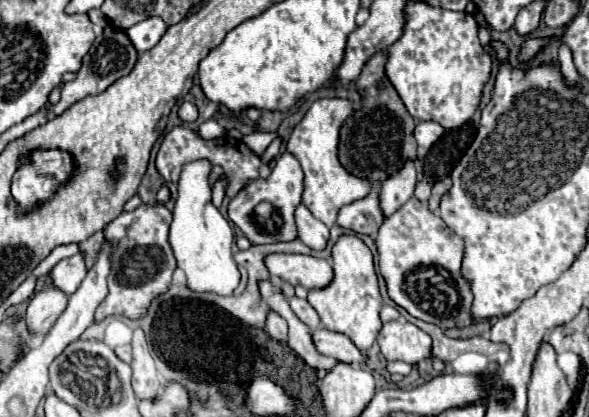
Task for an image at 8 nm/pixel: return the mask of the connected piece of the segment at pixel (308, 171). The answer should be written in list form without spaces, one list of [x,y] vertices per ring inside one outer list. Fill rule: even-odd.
[[[332,98],[332,100],[318,100],[312,104],[312,108],[306,112],[302,122],[292,130],[292,136],[286,144],[286,150],[302,164],[304,170],[304,194],[302,202],[304,206],[322,220],[328,228],[336,224],[338,210],[346,204],[352,204],[356,200],[362,200],[370,192],[370,184],[362,178],[352,178],[338,162],[336,158],[336,146],[338,146],[338,132],[344,120],[352,114],[350,100]]]

